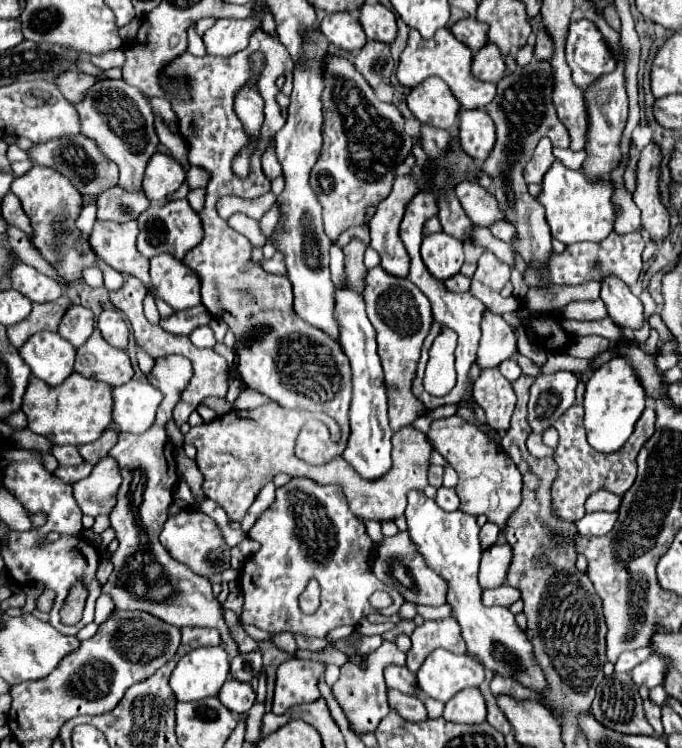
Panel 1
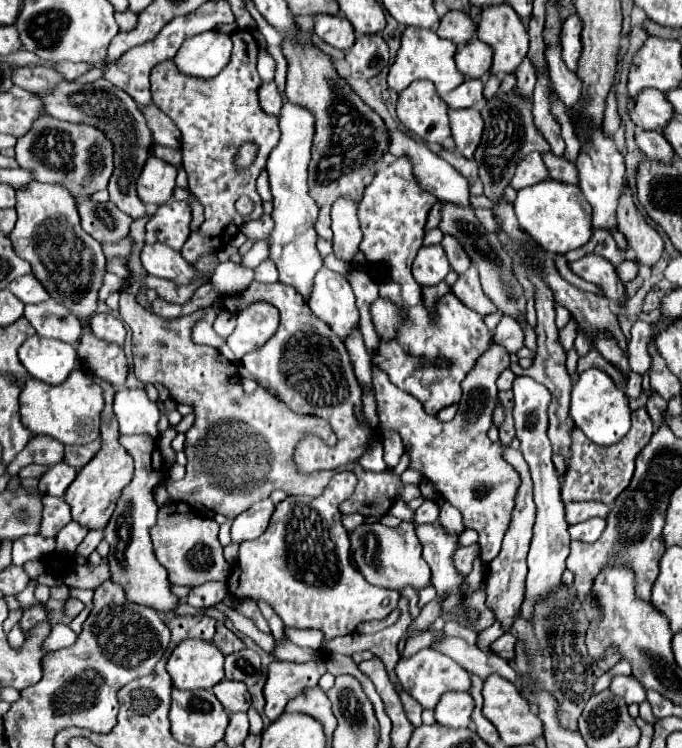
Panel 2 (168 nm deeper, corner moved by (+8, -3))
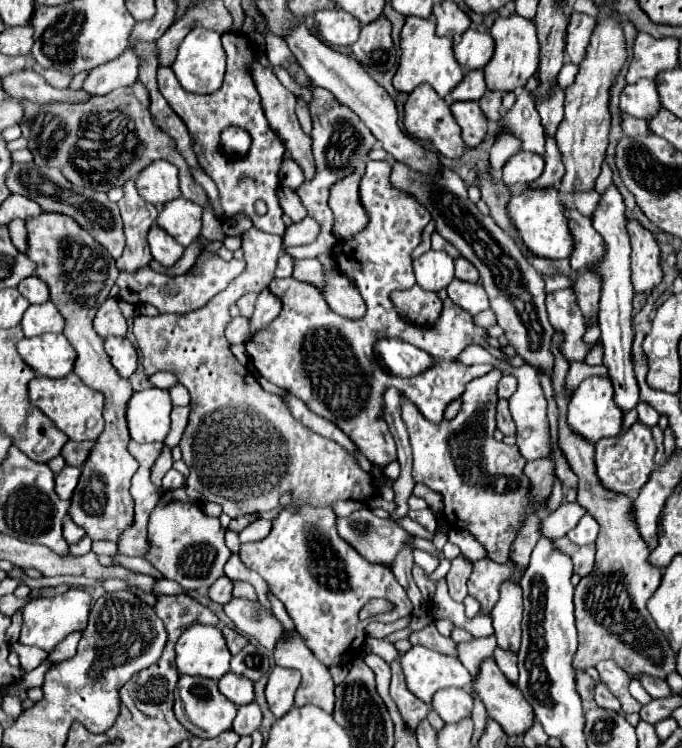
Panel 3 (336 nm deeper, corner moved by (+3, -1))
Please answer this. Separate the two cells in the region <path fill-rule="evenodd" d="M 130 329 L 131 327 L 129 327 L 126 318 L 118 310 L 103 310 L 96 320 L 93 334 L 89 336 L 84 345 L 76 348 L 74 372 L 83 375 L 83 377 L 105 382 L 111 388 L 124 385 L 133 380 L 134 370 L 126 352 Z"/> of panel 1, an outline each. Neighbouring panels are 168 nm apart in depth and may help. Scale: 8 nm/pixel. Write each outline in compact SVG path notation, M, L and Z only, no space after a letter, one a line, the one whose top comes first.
M103 310L96 320L95 327L101 332L106 343L116 349L127 350L131 327L118 310Z
M95 327L87 342L76 348L74 372L114 388L133 380L134 370L129 359L126 350L116 349L106 343Z

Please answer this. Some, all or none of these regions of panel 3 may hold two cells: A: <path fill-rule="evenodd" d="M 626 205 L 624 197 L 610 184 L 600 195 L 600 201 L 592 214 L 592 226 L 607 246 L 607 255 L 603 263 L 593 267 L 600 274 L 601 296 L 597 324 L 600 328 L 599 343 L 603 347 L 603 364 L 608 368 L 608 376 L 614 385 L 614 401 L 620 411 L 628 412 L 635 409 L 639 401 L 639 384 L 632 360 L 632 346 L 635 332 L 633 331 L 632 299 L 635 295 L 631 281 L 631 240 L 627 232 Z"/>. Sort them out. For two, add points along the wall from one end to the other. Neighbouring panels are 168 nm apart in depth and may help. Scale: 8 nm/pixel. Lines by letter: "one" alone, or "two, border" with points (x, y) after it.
A: one

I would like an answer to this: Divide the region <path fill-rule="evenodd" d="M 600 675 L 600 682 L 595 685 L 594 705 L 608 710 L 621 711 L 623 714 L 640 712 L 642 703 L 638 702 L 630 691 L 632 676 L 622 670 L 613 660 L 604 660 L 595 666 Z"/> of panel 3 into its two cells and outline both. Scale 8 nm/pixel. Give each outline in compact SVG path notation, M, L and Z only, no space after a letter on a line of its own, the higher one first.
M604 660L595 666L599 672L600 681L605 682L607 689L611 690L621 703L620 711L623 714L640 712L642 703L638 702L630 691L632 676L622 670L613 660Z
M602 681L595 685L594 705L608 710L619 711L621 709L619 700L612 694L611 690L607 689L607 685Z

